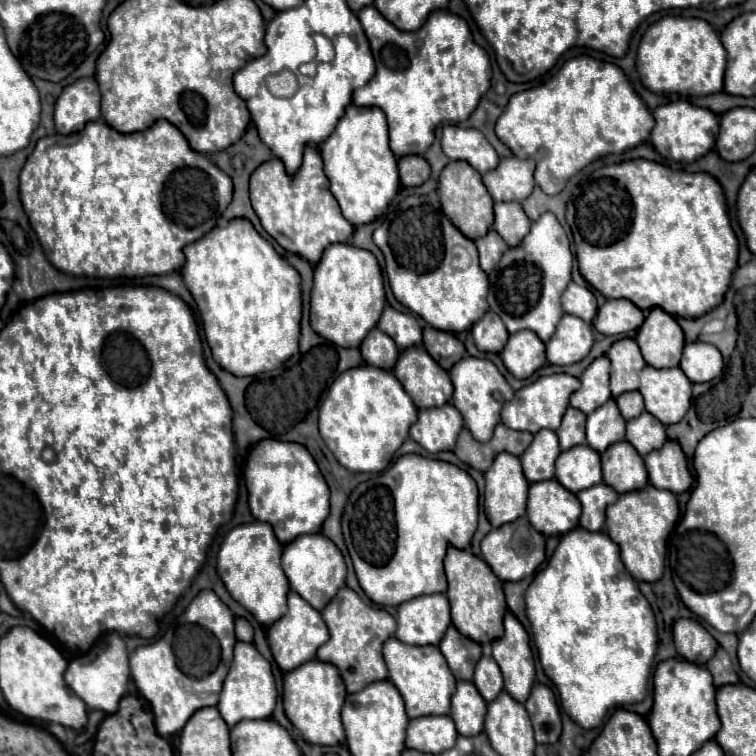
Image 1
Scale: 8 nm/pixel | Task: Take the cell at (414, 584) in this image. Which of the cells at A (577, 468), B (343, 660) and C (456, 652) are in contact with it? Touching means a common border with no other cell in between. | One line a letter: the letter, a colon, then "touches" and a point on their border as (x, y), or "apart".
A: apart
B: touches (376, 604)
C: apart

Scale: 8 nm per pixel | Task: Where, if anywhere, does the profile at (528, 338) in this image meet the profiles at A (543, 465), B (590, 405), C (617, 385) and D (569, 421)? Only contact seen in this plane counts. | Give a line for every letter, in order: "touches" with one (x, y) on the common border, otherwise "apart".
A: apart
B: apart
C: apart
D: apart

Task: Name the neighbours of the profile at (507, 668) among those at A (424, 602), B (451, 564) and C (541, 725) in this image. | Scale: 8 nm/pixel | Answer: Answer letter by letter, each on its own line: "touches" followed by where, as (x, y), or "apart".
A: apart
B: touches (503, 628)
C: touches (529, 693)

